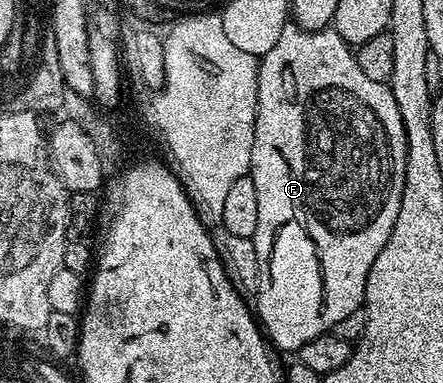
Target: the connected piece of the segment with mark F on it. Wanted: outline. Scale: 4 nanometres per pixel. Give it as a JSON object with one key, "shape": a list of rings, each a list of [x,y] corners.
{"shape":[[[288,24],[288,27],[281,29],[277,33],[274,40],[274,48],[270,48],[270,52],[266,52],[259,59],[260,71],[258,72],[258,92],[256,93],[256,123],[254,124],[254,144],[252,145],[252,168],[250,177],[254,180],[254,188],[258,195],[258,228],[251,238],[254,244],[254,252],[258,252],[258,272],[260,279],[258,280],[258,288],[254,301],[254,314],[258,319],[259,325],[262,327],[263,333],[266,335],[267,341],[273,347],[277,346],[280,350],[292,350],[299,352],[302,344],[306,344],[306,340],[314,340],[314,336],[322,336],[331,332],[338,320],[343,320],[350,312],[354,312],[362,306],[364,300],[364,289],[366,288],[366,276],[370,276],[370,264],[374,264],[374,256],[378,256],[378,252],[382,252],[382,244],[386,244],[386,240],[390,240],[390,232],[394,228],[394,220],[398,220],[398,204],[402,204],[402,188],[404,187],[404,173],[406,172],[406,132],[402,124],[402,116],[398,112],[398,104],[394,104],[394,96],[392,95],[391,85],[387,82],[379,82],[378,80],[369,80],[362,68],[358,68],[358,60],[354,53],[353,47],[342,40],[342,36],[338,36],[338,32],[331,28],[322,30],[304,30],[301,26]]]}

